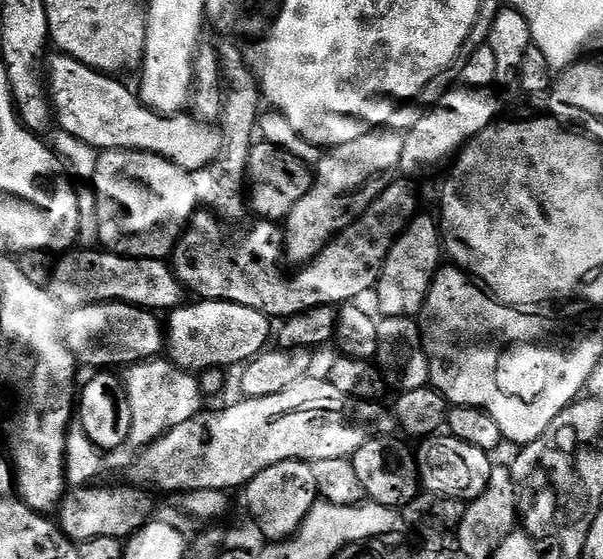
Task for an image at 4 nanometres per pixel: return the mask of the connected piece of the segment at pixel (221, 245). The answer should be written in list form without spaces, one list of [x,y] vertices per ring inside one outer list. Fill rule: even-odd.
[[[395,180],[388,186],[388,188],[386,188],[386,190],[384,190],[383,193],[367,207],[367,209],[365,209],[364,214],[362,214],[357,221],[352,222],[342,234],[337,235],[332,242],[325,245],[325,247],[313,257],[312,262],[307,262],[304,266],[300,267],[300,269],[296,271],[297,275],[295,275],[293,279],[289,279],[288,276],[285,275],[284,268],[281,267],[281,262],[283,263],[283,259],[285,258],[285,232],[276,221],[253,220],[257,222],[251,223],[246,230],[233,230],[229,234],[230,223],[218,218],[217,215],[213,213],[212,209],[209,208],[198,209],[197,213],[189,219],[189,225],[182,230],[181,236],[177,240],[177,245],[173,247],[173,253],[171,255],[173,272],[177,275],[177,278],[180,279],[186,291],[188,291],[190,295],[196,296],[198,299],[208,300],[210,302],[234,302],[235,304],[243,304],[247,308],[257,309],[259,312],[265,314],[270,320],[276,320],[276,318],[281,318],[280,320],[288,320],[292,318],[294,314],[302,314],[304,310],[310,310],[311,308],[319,308],[320,306],[332,306],[337,308],[342,304],[352,303],[354,300],[357,300],[357,297],[359,297],[360,294],[365,294],[368,290],[370,293],[370,291],[376,287],[377,281],[381,279],[381,269],[383,268],[383,264],[387,260],[387,256],[391,252],[395,240],[409,227],[410,222],[413,221],[415,215],[418,213],[416,188],[409,182],[401,181],[402,180]]]

